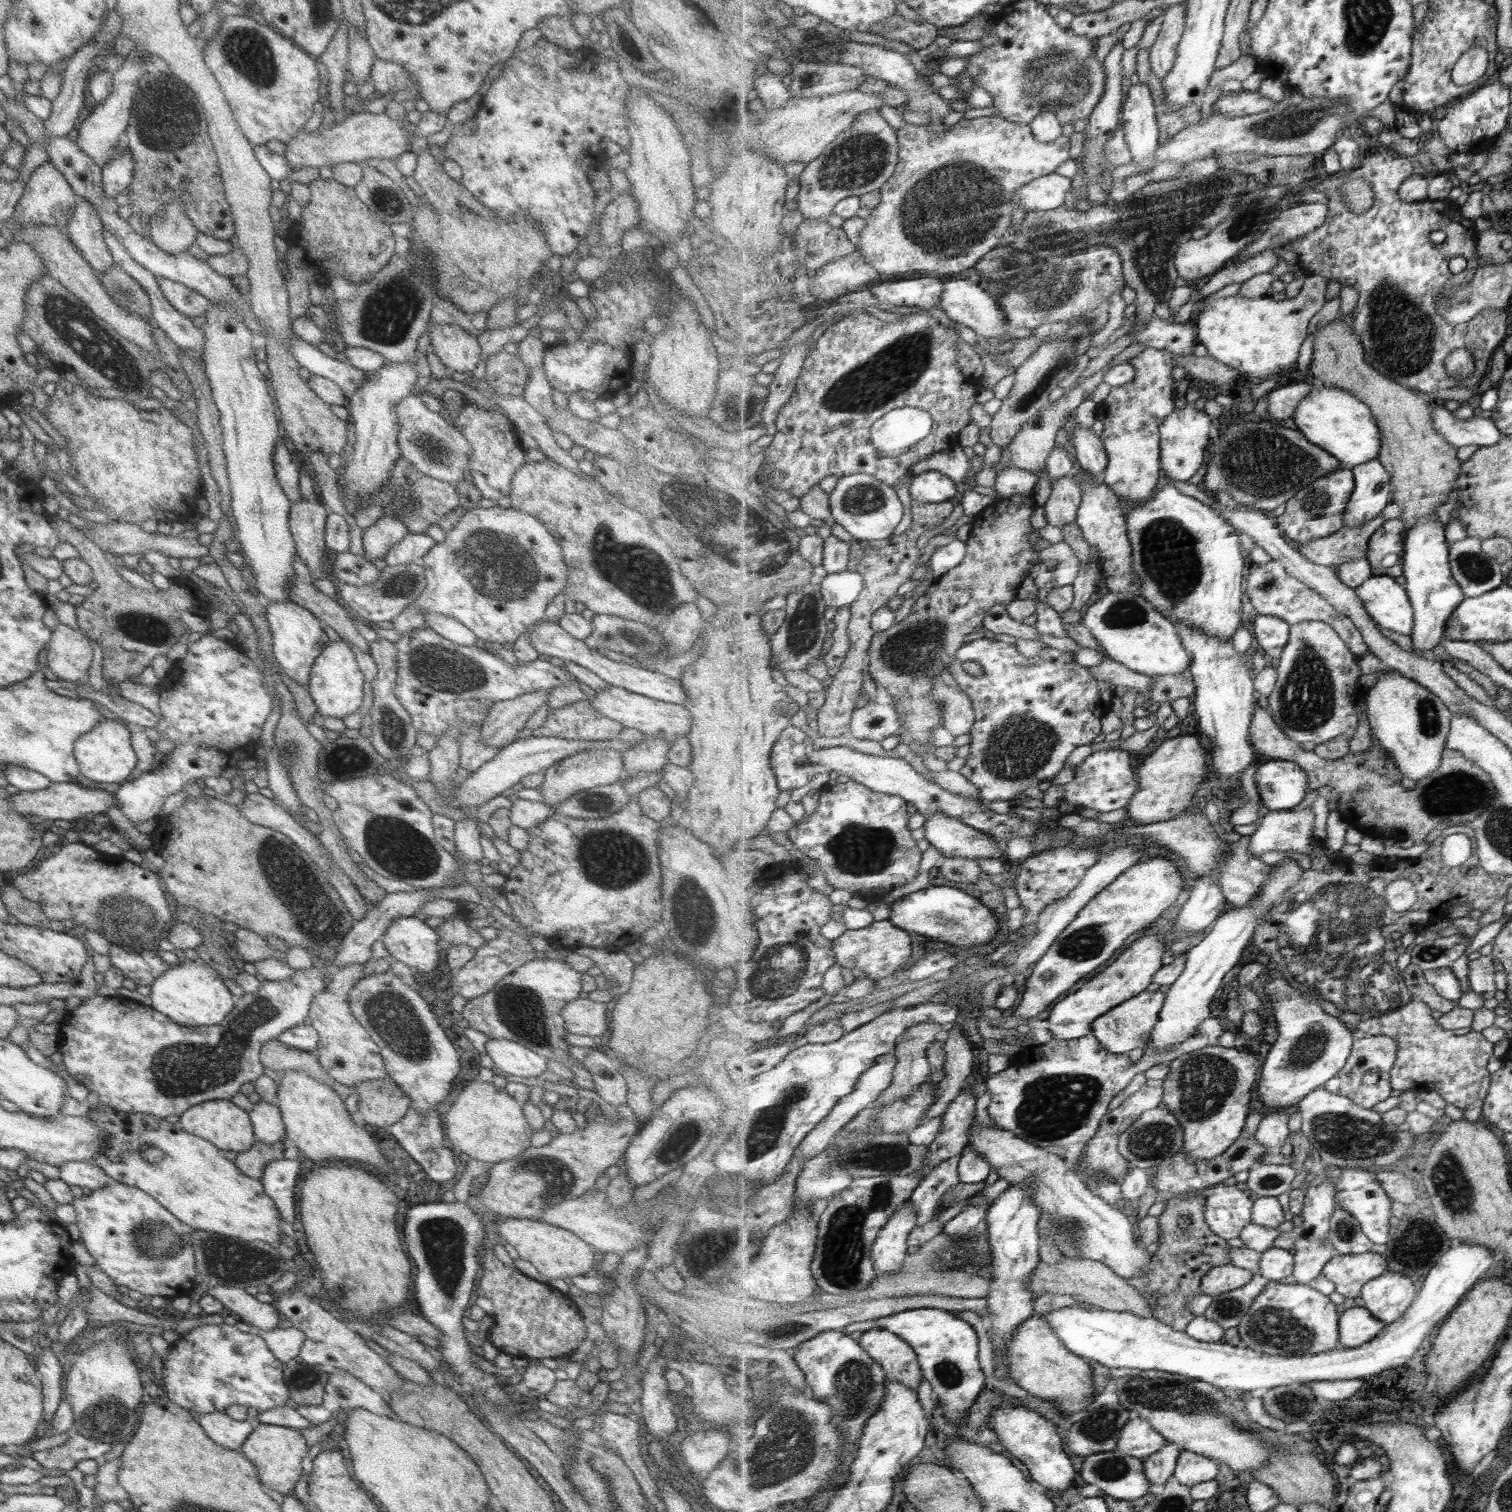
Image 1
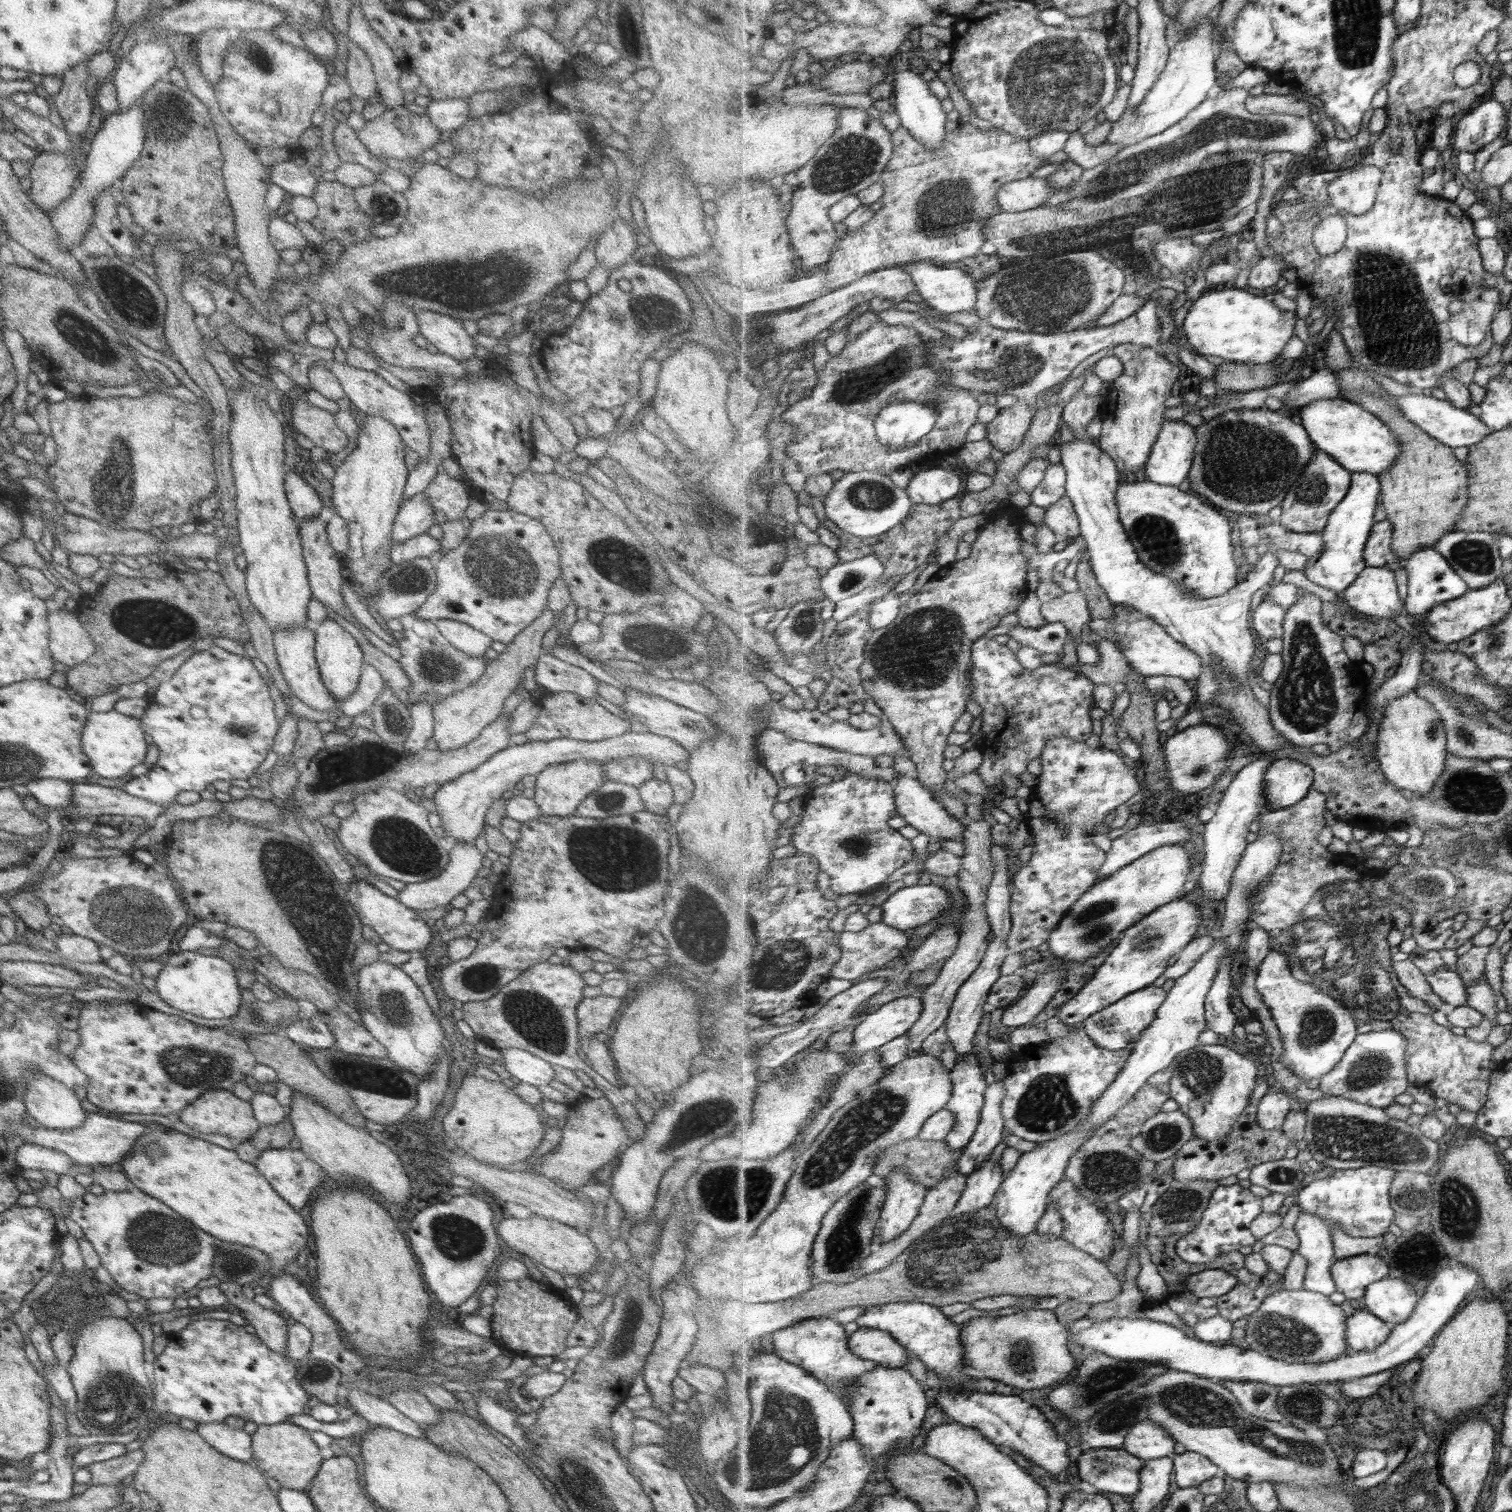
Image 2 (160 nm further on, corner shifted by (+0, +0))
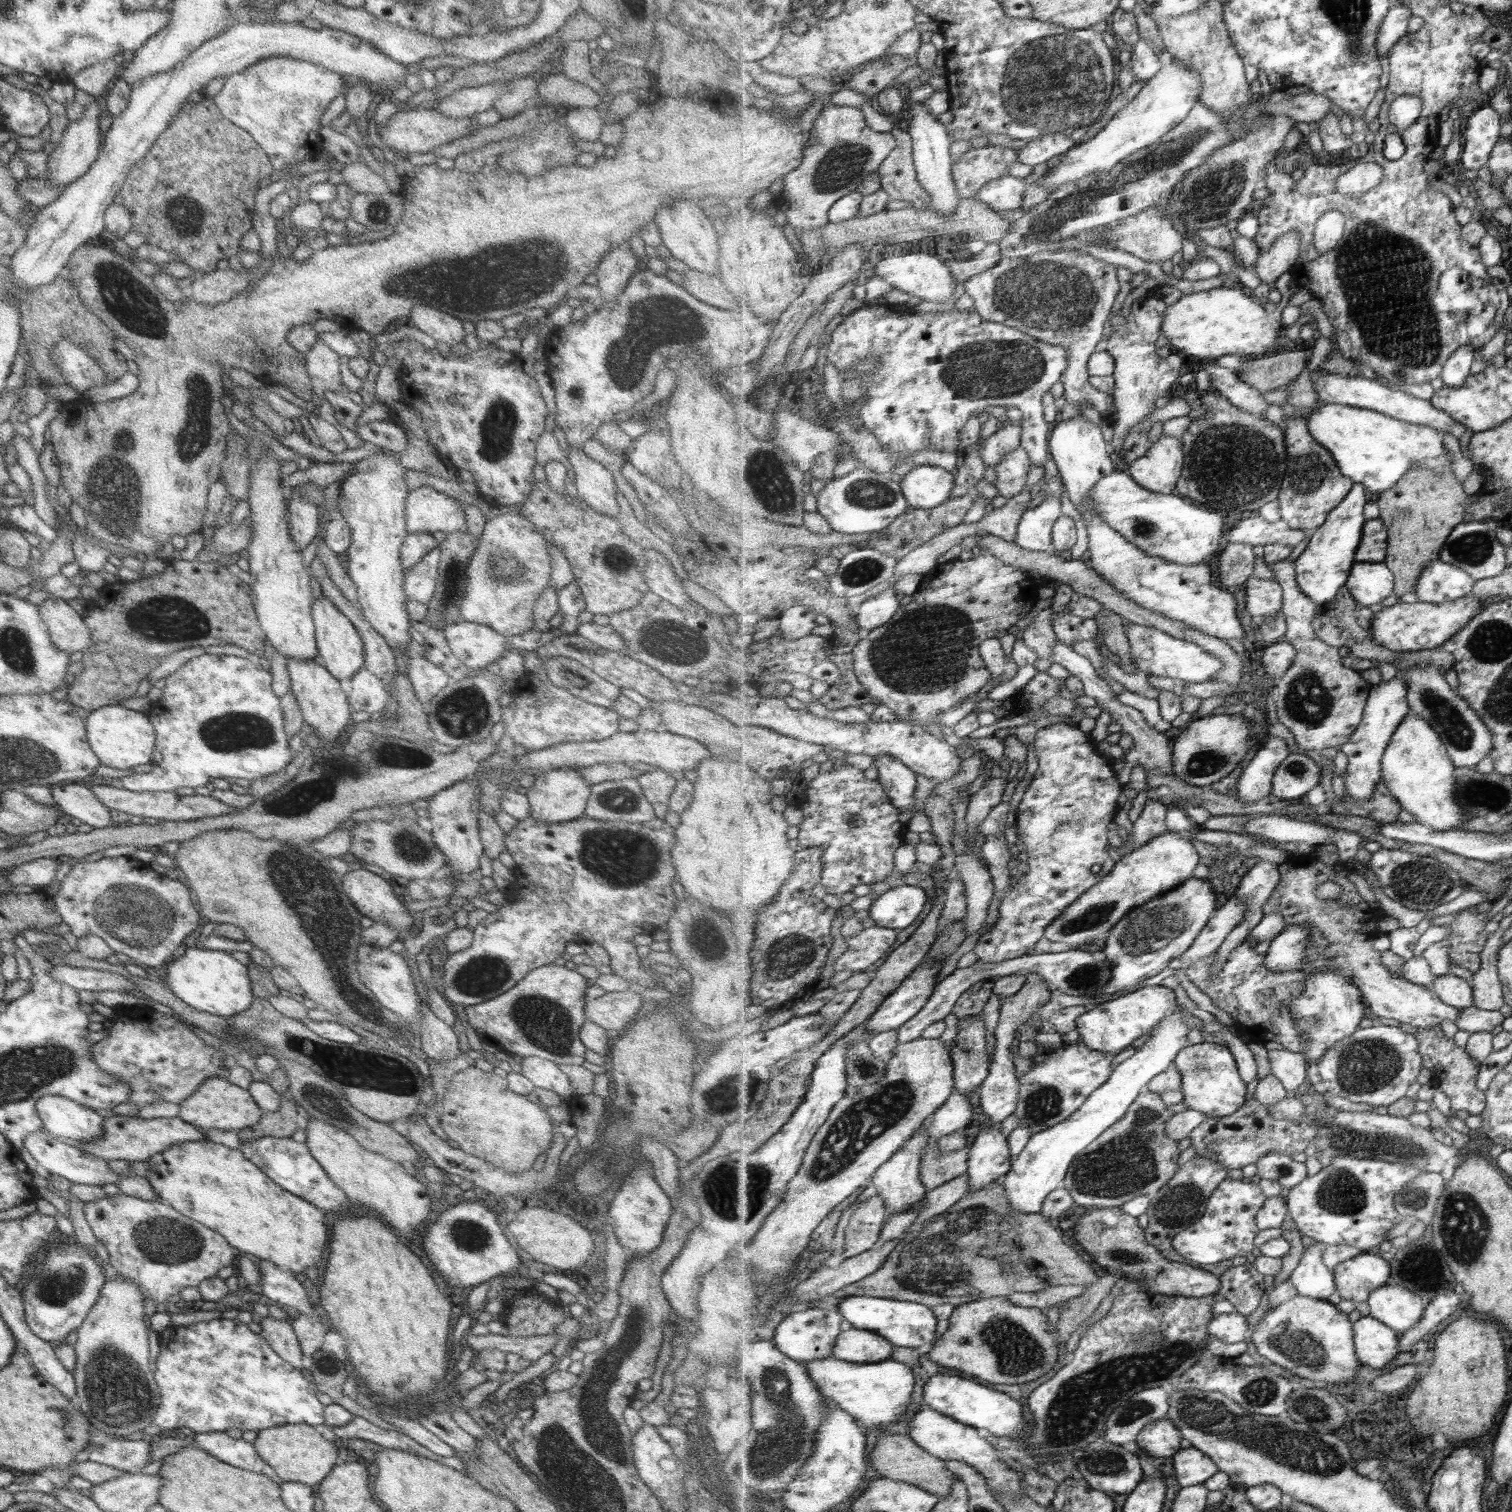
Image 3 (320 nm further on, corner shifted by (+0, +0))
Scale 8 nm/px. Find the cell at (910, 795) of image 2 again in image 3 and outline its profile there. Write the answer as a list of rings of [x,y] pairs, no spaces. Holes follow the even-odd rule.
[[[877,756],[875,760],[878,770],[877,780],[886,788],[886,794],[890,796],[892,803],[901,811],[909,810],[913,811],[914,814],[919,813],[914,810],[914,802],[916,801],[915,788],[917,788],[917,774],[911,768],[909,768],[909,766],[897,760],[895,756]]]

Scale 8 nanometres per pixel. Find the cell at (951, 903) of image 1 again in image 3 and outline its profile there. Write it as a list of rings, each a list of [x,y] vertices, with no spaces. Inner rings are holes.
[[[900,883],[875,900],[870,918],[879,926],[903,930],[921,916],[927,899],[927,891],[923,888]]]

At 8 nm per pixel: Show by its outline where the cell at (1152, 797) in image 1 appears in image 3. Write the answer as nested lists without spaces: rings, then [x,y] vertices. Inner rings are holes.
[[[1241,714],[1209,715],[1191,721],[1173,744],[1173,770],[1183,781],[1201,787],[1229,776],[1253,748],[1251,724]]]

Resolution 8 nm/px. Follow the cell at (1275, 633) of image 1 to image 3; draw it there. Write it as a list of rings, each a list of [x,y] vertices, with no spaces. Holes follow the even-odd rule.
[[[1251,577],[1246,582],[1246,608],[1252,618],[1261,622],[1277,618],[1284,606],[1284,590],[1277,580]]]

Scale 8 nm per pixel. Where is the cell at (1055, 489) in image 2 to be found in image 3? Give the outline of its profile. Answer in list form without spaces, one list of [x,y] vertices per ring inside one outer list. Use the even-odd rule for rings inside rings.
[[[1058,475],[1055,481],[1049,481],[1041,485],[1041,491],[1045,491],[1045,500],[1036,507],[1026,509],[1023,520],[1018,526],[1016,543],[1025,550],[1050,553],[1054,550],[1054,524],[1061,514],[1061,490],[1064,482]]]

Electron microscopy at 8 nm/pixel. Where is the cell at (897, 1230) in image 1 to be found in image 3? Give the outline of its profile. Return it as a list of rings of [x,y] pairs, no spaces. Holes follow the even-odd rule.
[[[925,1125],[919,1128],[919,1132],[905,1144],[905,1148],[895,1153],[895,1156],[889,1162],[883,1164],[883,1167],[879,1168],[874,1175],[875,1194],[885,1201],[891,1215],[913,1208],[918,1202],[925,1200],[926,1194],[929,1192],[920,1178],[921,1161],[923,1161],[924,1151],[927,1150],[925,1147],[931,1144],[929,1134],[927,1134],[925,1128]]]

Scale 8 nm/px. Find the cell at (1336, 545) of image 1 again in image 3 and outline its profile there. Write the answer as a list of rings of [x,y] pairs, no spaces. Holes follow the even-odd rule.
[[[1260,514],[1244,515],[1238,518],[1228,532],[1228,542],[1243,542],[1253,546],[1266,547],[1268,544],[1281,543],[1297,546],[1305,540],[1305,531],[1292,529],[1285,519],[1275,523],[1265,520]]]

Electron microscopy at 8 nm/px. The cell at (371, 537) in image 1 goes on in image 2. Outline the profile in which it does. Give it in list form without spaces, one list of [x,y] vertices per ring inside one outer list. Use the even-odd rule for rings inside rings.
[[[423,493],[414,494],[410,499],[402,501],[392,521],[391,540],[394,544],[425,534],[436,524],[433,508]]]

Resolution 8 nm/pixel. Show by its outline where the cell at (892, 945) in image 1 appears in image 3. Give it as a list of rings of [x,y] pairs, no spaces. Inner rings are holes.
[[[876,924],[857,936],[845,938],[847,950],[834,962],[833,974],[844,970],[857,973],[871,968],[897,942],[897,931]]]

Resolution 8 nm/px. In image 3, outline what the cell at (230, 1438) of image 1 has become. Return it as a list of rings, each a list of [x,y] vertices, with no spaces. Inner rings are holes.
[[[201,1432],[194,1435],[197,1448],[214,1456],[219,1462],[249,1472],[265,1475],[280,1485],[282,1480],[268,1467],[255,1452],[253,1445],[243,1439],[233,1439],[223,1432]]]

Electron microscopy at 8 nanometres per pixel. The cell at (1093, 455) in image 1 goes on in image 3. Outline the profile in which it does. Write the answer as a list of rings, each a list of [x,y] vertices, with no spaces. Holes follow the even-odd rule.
[[[1047,249],[1016,260],[1003,257],[997,266],[963,282],[962,291],[973,298],[972,309],[979,311],[983,318],[996,323],[1011,325],[1017,330],[1034,336],[1037,340],[1061,344],[1063,348],[1066,348],[1066,351],[1069,352],[1069,360],[1061,380],[1064,385],[1064,398],[1067,401],[1078,402],[1078,404],[1087,402],[1099,413],[1111,416],[1118,409],[1114,396],[1101,392],[1090,381],[1091,373],[1088,363],[1090,356],[1099,350],[1099,344],[1105,338],[1105,330],[1110,324],[1111,310],[1117,302],[1117,294],[1119,294],[1121,286],[1122,284],[1119,284],[1119,278],[1117,278],[1117,266],[1115,264],[1109,264],[1090,253]]]

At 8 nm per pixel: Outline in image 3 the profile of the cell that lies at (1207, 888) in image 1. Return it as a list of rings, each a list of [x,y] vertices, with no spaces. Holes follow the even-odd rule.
[[[1269,737],[1243,770],[1237,783],[1238,799],[1258,801],[1271,795],[1275,774],[1290,755],[1291,748],[1283,738]]]

